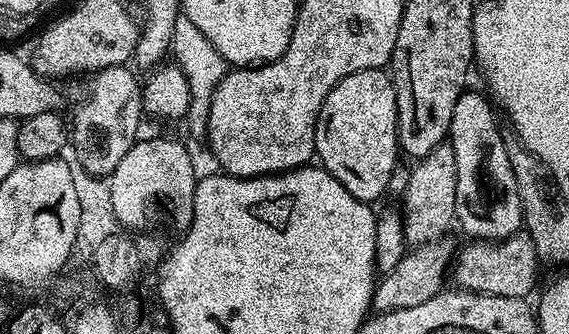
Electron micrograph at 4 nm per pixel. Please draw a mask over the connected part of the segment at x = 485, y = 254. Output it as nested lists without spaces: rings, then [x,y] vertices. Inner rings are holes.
[[[519,230],[503,240],[471,239],[466,243],[470,244],[457,249],[452,263],[452,280],[459,289],[517,300],[529,297],[538,278],[540,261],[528,233]]]

